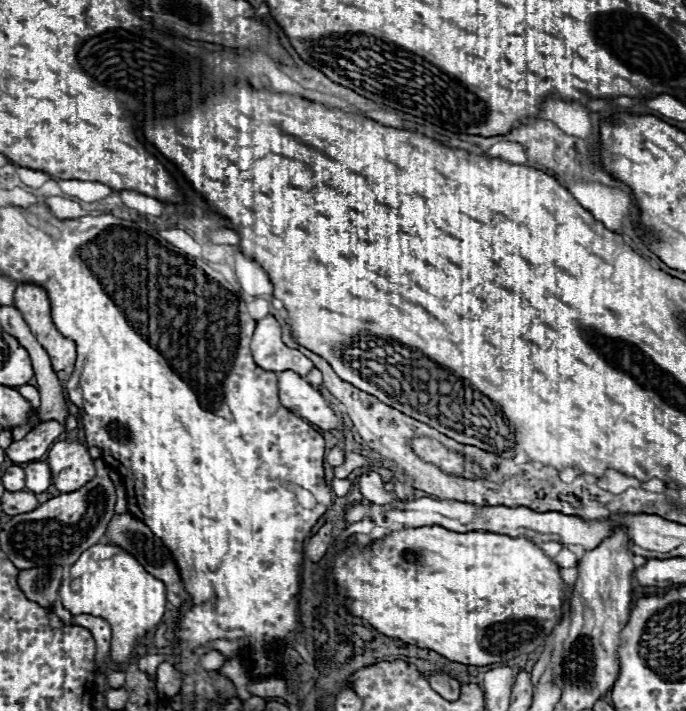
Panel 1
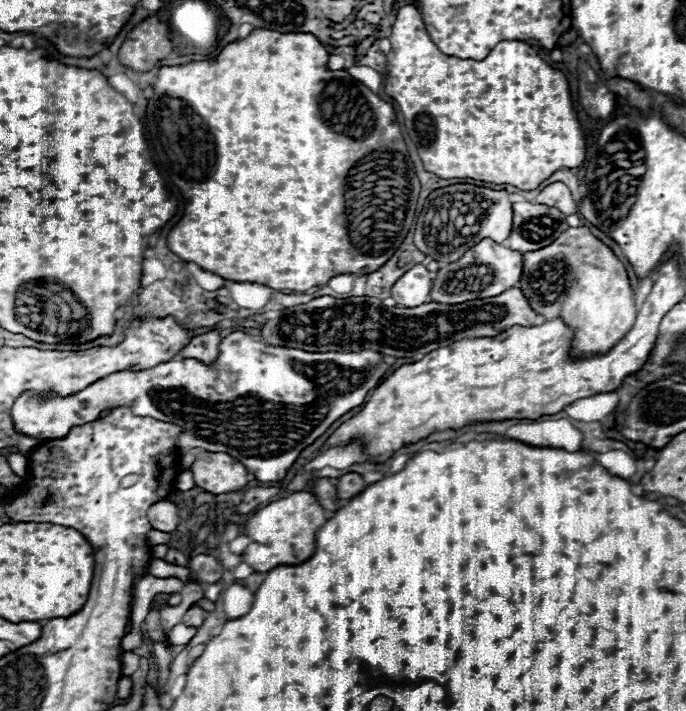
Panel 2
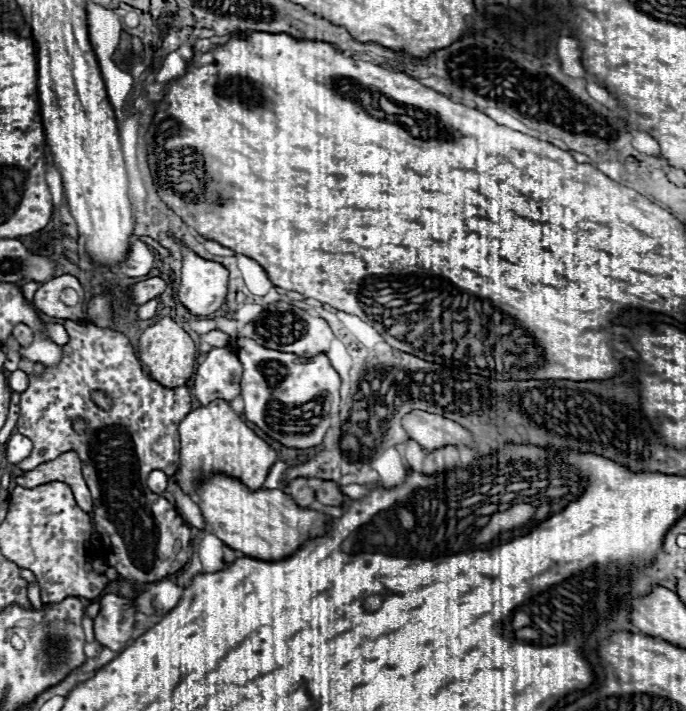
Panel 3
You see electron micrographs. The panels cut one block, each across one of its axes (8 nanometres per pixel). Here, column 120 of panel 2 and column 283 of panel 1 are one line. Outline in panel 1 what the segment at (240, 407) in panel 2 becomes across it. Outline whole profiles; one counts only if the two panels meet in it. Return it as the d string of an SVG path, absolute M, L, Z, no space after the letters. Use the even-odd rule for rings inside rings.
M284 370L278 374L279 400L296 416L306 418L320 430L332 430L338 424L336 414L328 408L320 390L308 384L300 374Z

